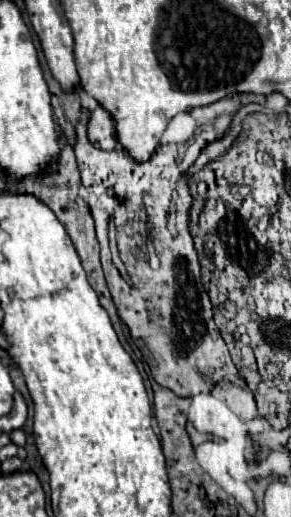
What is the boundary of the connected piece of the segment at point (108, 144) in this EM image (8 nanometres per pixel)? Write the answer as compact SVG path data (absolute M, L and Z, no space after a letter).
M101 106L91 112L91 120L89 120L89 140L91 140L93 146L97 146L101 150L115 150L119 146L117 130L115 130L115 120Z

